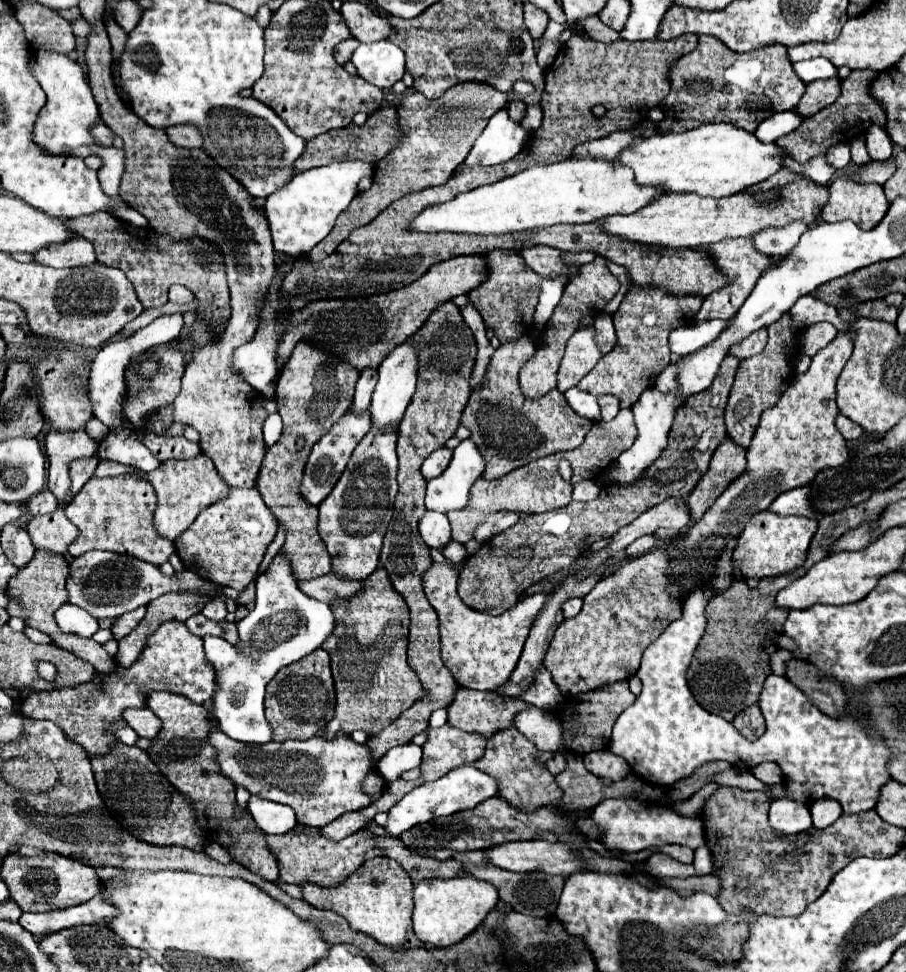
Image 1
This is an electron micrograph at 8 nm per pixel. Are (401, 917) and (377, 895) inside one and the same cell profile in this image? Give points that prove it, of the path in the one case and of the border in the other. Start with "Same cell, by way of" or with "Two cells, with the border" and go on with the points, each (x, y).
Same cell, by way of (383, 910)

